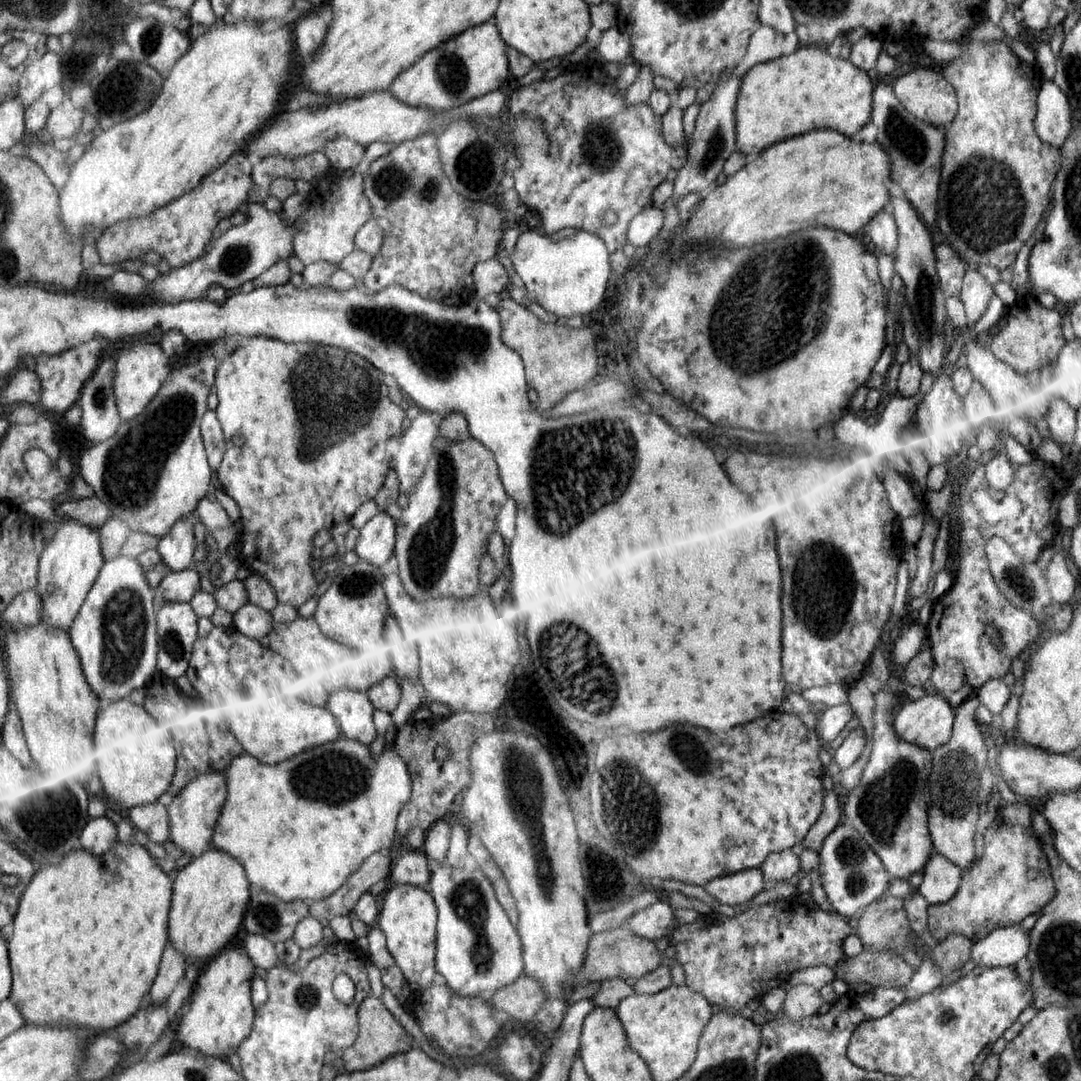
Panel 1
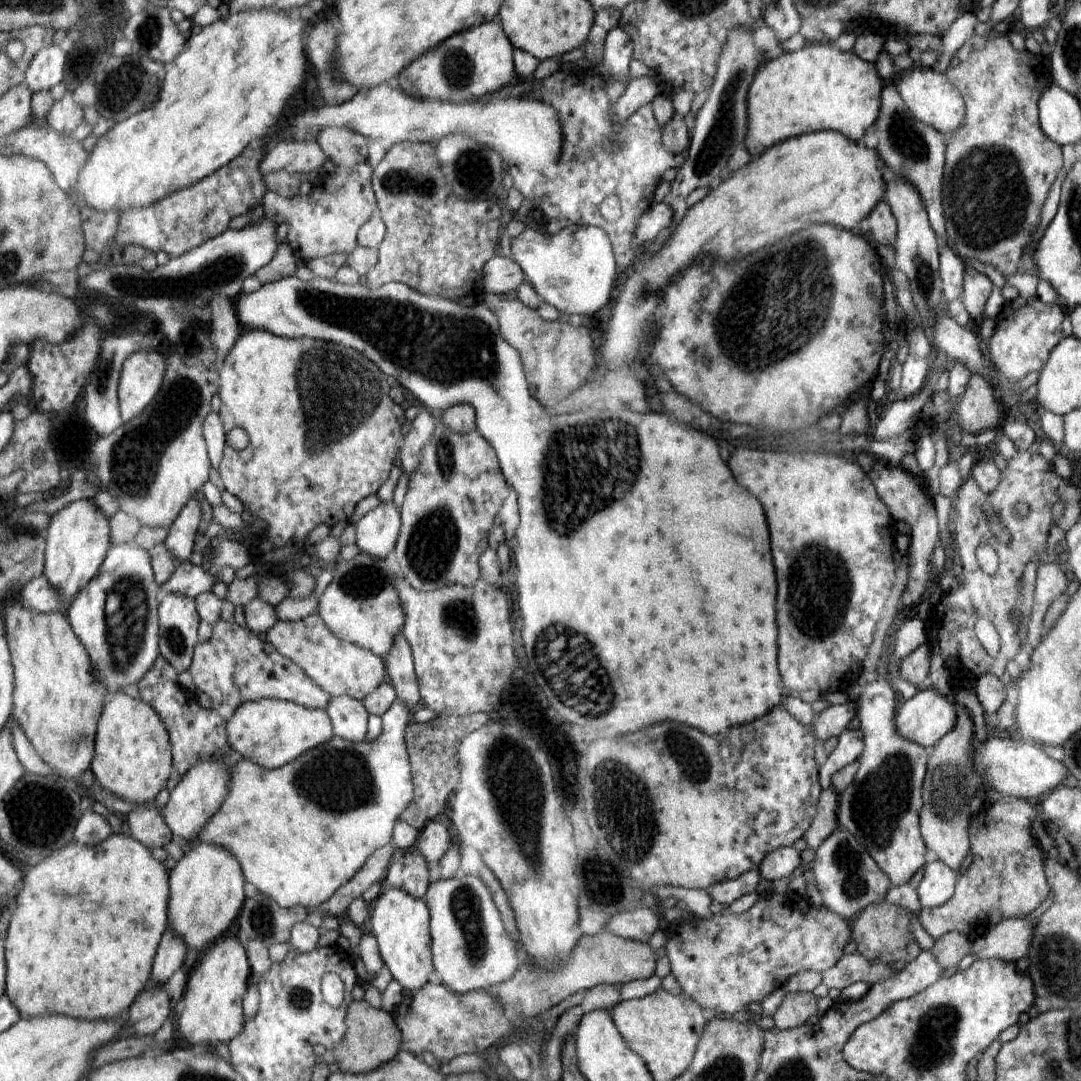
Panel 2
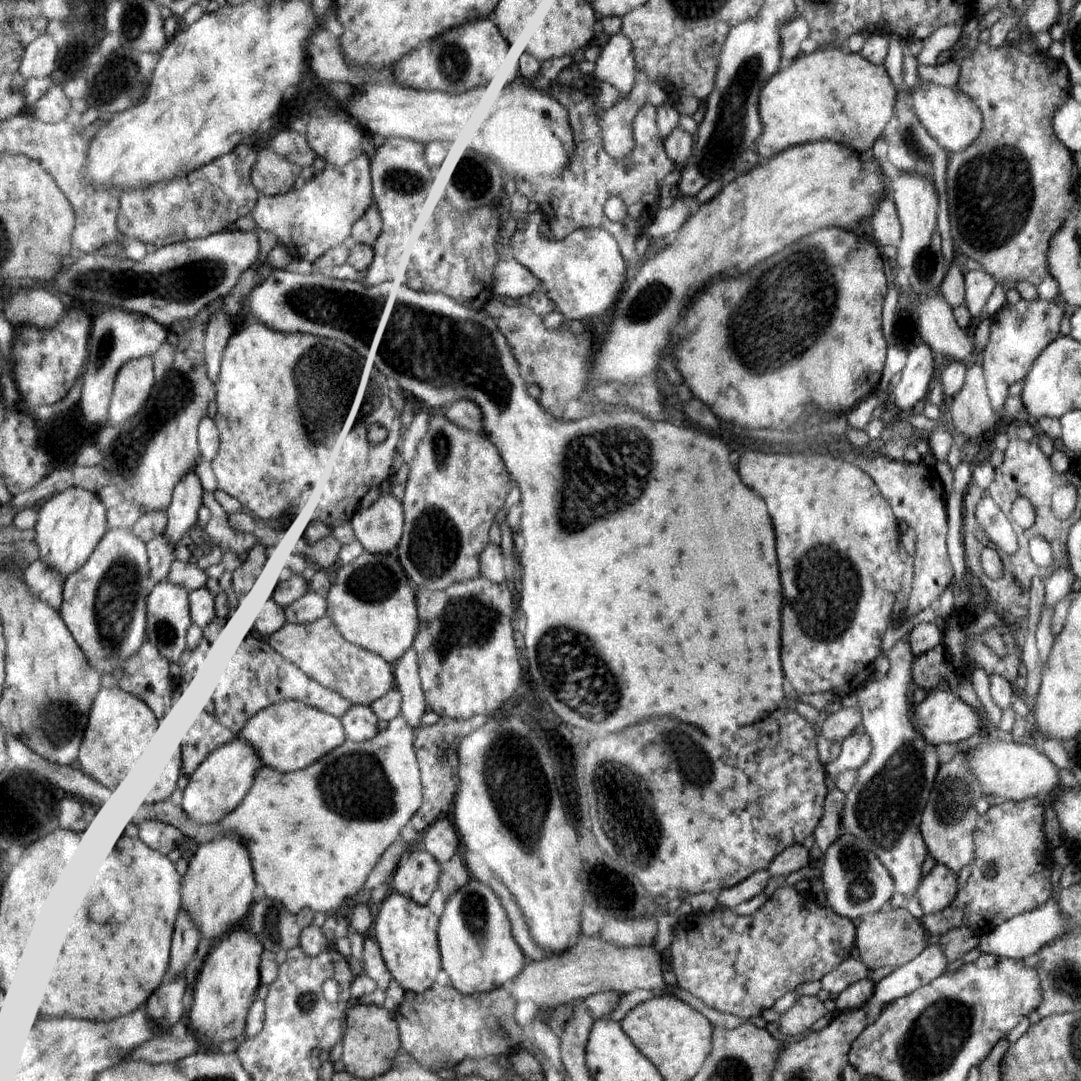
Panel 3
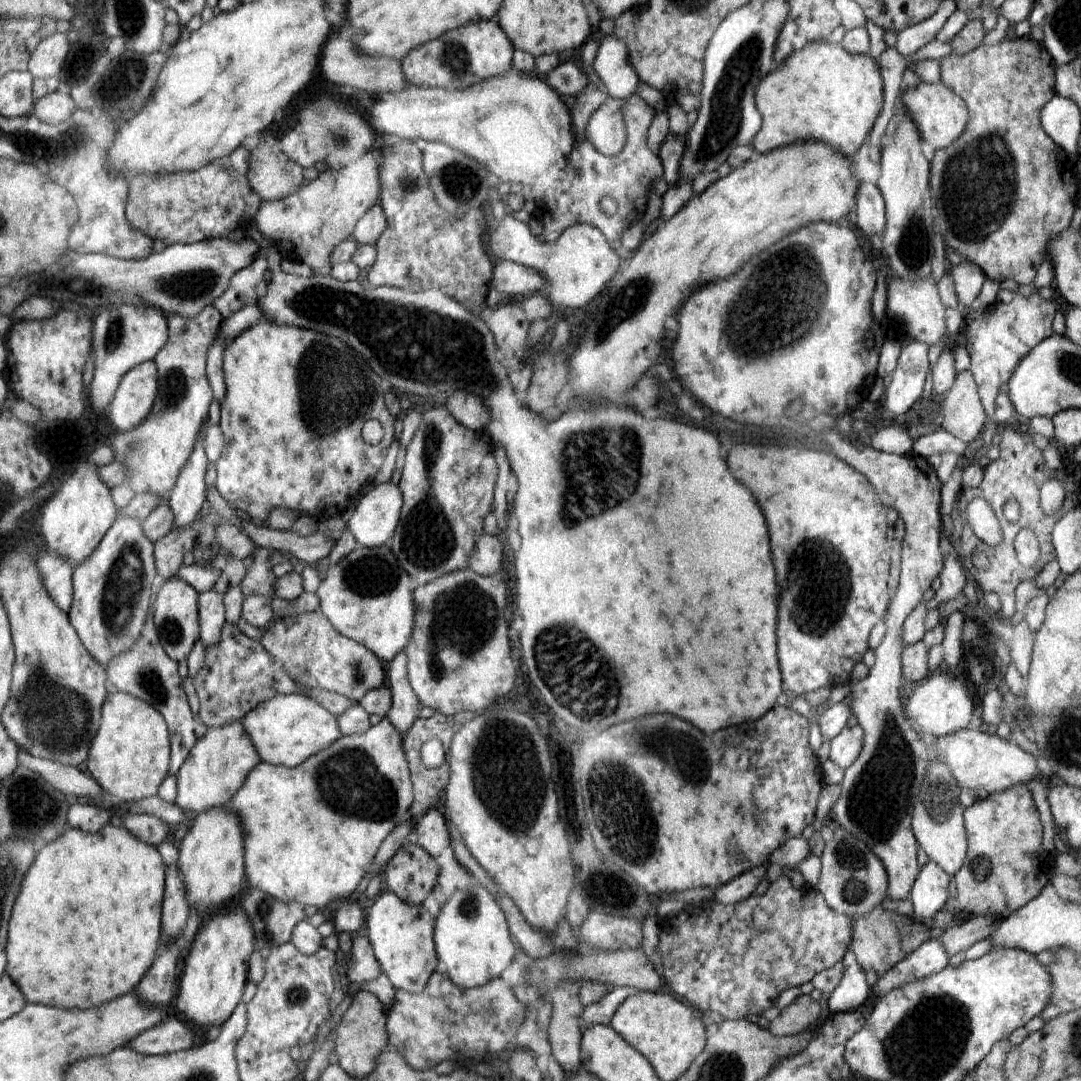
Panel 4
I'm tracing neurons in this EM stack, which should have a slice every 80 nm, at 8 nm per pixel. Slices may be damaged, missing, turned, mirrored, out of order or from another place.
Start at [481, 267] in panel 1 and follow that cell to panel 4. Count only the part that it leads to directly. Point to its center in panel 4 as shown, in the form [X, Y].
[510, 278]

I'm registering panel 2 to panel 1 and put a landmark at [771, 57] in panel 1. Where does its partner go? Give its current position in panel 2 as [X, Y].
[776, 55]

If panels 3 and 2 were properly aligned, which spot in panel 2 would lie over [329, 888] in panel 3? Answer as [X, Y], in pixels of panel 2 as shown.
[321, 884]

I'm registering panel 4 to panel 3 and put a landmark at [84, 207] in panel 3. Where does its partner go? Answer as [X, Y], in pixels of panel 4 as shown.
[91, 211]

